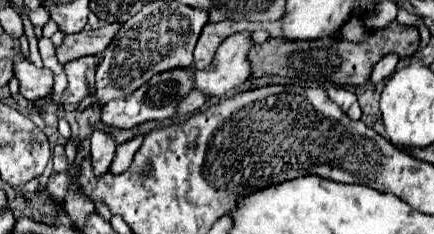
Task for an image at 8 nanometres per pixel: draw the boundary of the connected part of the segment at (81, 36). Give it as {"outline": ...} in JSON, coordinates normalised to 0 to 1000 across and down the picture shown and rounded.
{"outline":[[[240,103],[226,128],[189,128],[175,145],[157,145],[147,188],[129,205],[129,239],[138,274],[152,274],[161,256],[207,239],[207,231],[235,231],[258,162],[272,145],[281,103]]]}

